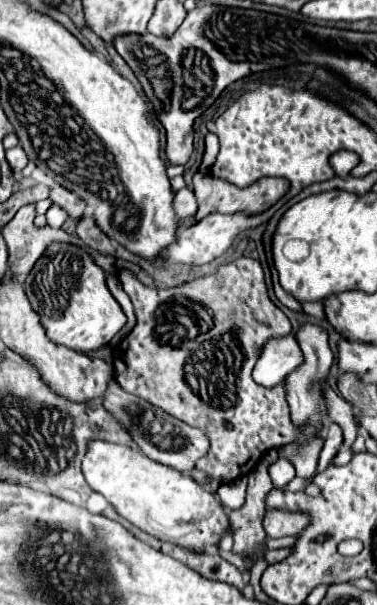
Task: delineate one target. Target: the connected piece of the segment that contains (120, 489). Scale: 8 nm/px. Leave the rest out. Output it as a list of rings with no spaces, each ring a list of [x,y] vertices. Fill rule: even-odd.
[[[91,441],[83,459],[83,475],[89,487],[101,493],[123,519],[159,541],[205,553],[205,547],[219,547],[219,541],[231,533],[229,517],[215,493],[177,469],[155,463],[139,449]]]

